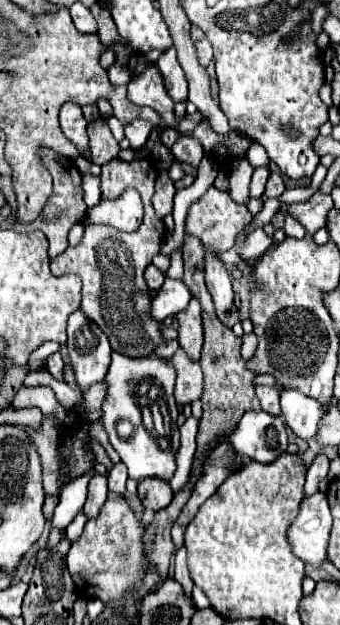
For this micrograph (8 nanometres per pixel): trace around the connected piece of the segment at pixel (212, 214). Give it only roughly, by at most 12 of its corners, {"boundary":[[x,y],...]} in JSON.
{"boundary":[[214,186],[188,208],[186,234],[224,252],[252,222]]}

